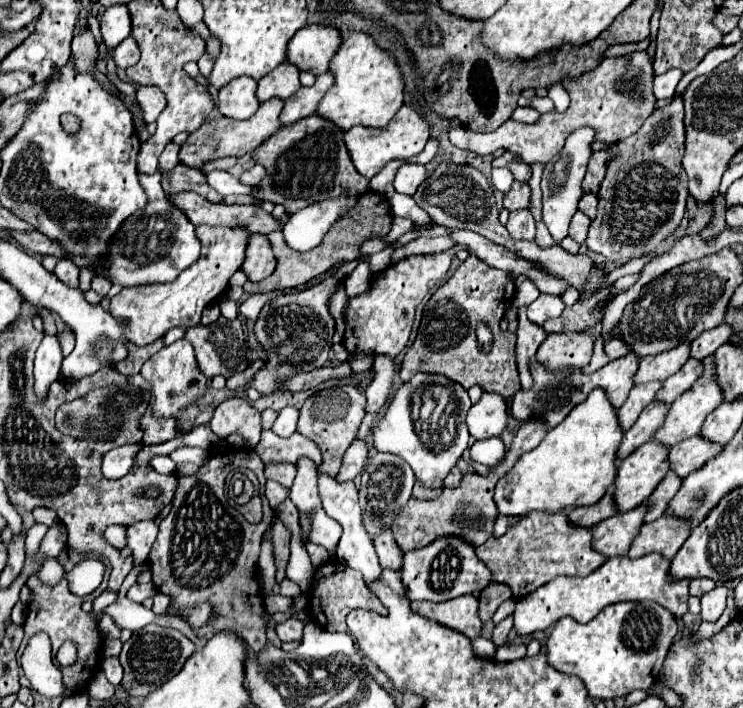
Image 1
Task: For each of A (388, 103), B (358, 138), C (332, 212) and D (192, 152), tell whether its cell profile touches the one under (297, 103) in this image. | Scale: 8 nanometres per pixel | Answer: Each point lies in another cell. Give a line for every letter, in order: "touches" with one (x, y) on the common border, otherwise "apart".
A: touches (326, 92)
B: apart
C: apart
D: touches (280, 112)

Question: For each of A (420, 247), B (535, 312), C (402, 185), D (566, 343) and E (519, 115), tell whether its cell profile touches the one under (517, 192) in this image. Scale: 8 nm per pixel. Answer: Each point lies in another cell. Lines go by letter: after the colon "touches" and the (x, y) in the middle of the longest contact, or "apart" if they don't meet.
A: apart
B: apart
C: apart
D: apart
E: apart

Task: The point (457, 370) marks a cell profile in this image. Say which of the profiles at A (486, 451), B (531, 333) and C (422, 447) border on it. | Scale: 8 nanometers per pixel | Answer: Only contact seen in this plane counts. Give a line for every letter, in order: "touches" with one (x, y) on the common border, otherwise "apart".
A: apart
B: touches (516, 360)
C: touches (439, 374)

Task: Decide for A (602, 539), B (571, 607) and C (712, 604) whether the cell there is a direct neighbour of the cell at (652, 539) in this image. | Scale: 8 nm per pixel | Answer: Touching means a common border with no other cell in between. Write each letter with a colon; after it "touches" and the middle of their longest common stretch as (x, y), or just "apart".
A: touches (633, 539)
B: touches (647, 555)
C: apart

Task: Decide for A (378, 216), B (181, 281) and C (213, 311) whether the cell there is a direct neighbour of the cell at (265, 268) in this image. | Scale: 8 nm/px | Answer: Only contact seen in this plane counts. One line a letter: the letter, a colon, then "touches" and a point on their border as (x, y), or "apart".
A: touches (275, 260)
B: touches (244, 251)
C: apart

